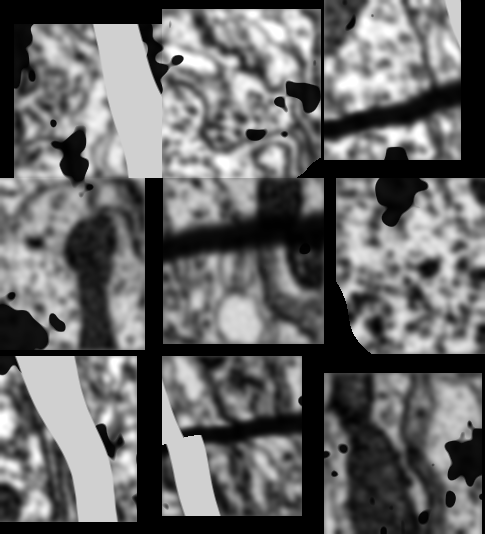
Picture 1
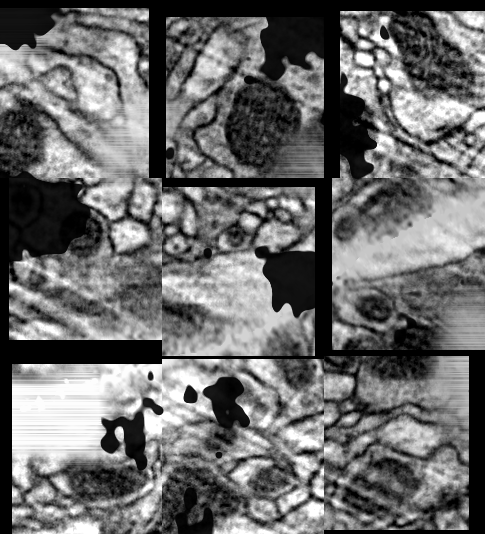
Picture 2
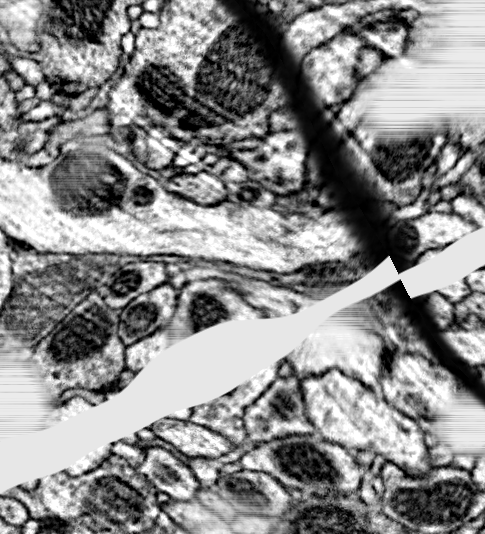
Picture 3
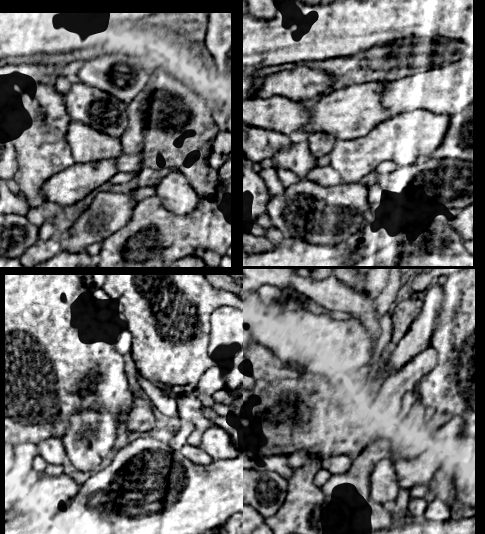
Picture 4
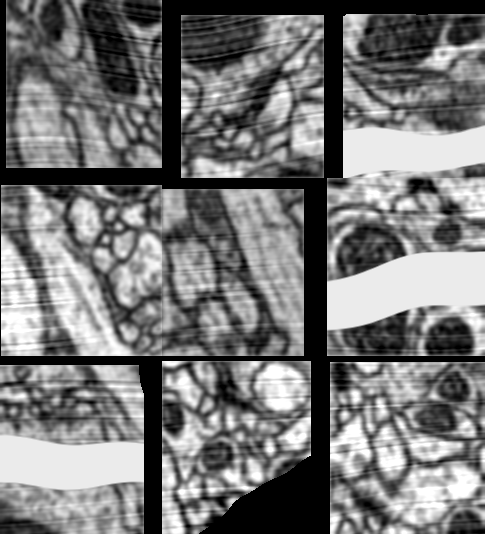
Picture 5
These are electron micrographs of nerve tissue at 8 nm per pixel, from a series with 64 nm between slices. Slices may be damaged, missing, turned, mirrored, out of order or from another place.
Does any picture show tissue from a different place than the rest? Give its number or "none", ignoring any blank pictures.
1

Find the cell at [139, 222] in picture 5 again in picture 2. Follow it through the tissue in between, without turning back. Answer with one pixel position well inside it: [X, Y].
[289, 202]

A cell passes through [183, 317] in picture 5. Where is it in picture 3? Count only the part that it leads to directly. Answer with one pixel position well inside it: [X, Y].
[352, 417]

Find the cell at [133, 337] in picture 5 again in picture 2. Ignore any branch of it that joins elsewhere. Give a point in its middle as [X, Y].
[176, 245]

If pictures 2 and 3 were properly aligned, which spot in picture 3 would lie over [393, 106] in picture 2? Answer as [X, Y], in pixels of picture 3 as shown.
[116, 62]

